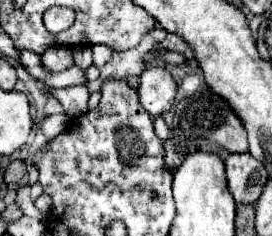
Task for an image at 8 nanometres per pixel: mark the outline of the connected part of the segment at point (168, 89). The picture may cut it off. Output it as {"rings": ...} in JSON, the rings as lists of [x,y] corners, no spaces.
{"rings":[[[150,67],[140,75],[138,99],[152,117],[168,111],[176,99],[176,83],[166,67]]]}

